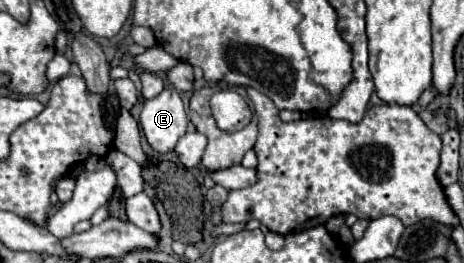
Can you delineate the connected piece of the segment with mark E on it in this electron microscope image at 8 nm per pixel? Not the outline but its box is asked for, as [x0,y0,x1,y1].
[140,89,188,153]

